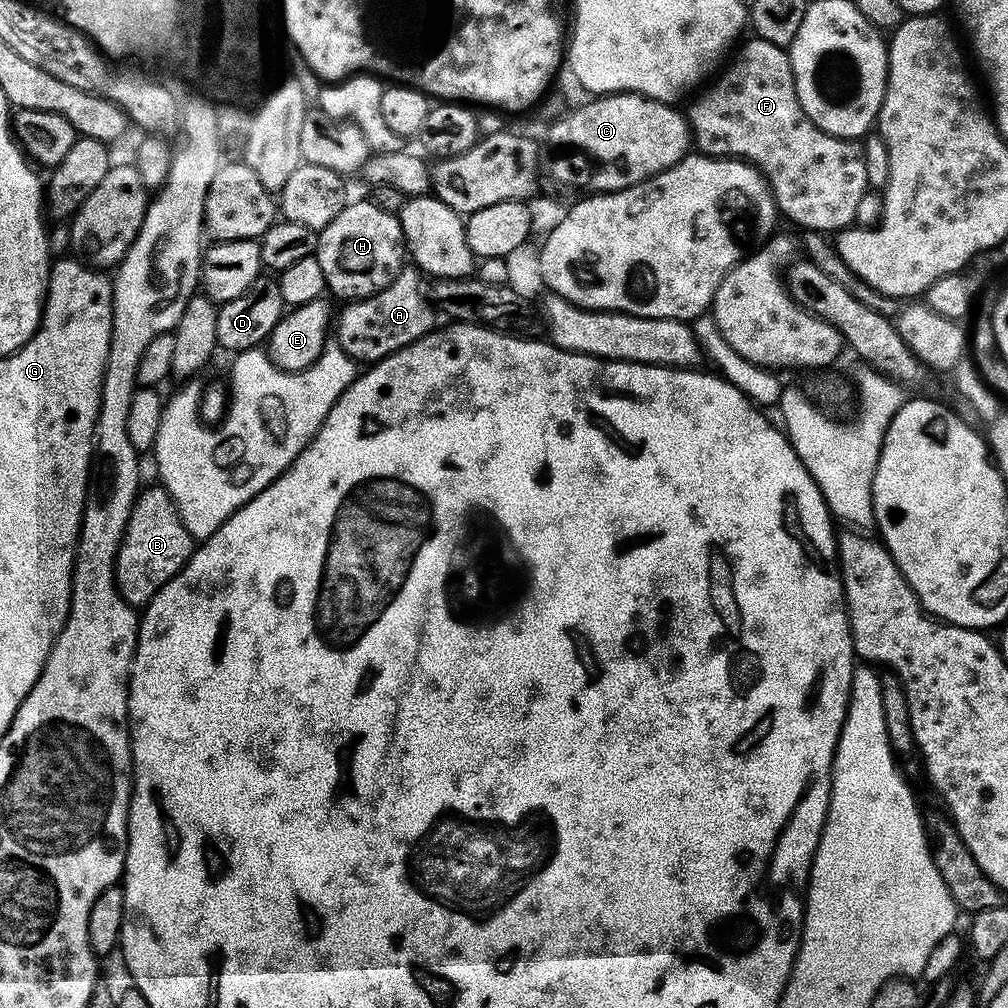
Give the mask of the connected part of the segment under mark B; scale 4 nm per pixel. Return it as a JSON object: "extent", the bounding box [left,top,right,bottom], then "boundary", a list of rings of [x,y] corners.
{"extent":[116,486,194,606],"boundary":[[[162,486],[145,487],[132,507],[120,549],[116,555],[116,589],[130,605],[143,606],[174,578],[192,557],[194,541],[186,530],[170,494]]]}

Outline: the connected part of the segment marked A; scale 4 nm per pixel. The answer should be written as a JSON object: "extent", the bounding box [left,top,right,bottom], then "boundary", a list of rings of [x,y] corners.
{"extent":[334,266,438,366],"boundary":[[[404,266],[401,267],[399,274],[380,292],[375,292],[372,296],[361,300],[345,303],[340,317],[337,315],[334,320],[335,343],[351,360],[364,366],[371,366],[376,361],[385,360],[390,354],[410,346],[415,340],[421,340],[423,336],[427,336],[437,327],[436,316],[438,317],[438,312],[426,291],[426,284],[424,288],[424,283],[426,283],[425,277],[415,267]]]}

